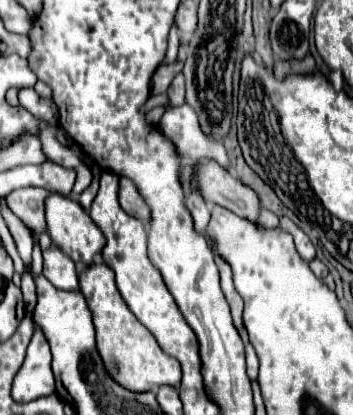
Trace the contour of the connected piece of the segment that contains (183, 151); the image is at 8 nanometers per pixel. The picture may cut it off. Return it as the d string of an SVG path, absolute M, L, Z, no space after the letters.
M183 104L166 110L158 122L158 128L168 140L172 140L172 144L176 146L176 154L182 160L212 158L222 164L222 168L230 168L230 160L222 142L204 136L198 124L198 115L190 106Z

